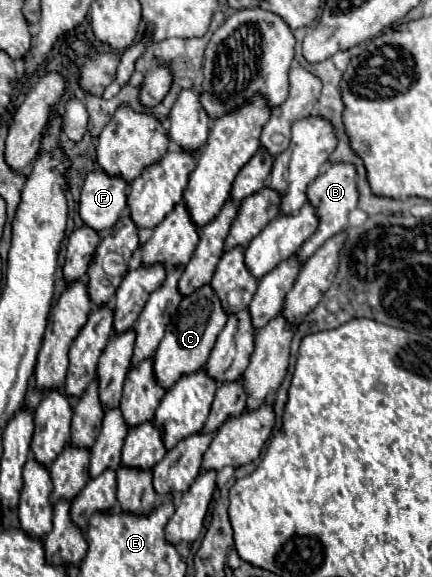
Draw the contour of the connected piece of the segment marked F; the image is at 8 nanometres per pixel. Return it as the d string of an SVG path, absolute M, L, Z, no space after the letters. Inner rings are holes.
M105 170L87 174L79 214L87 226L101 232L111 228L127 206L127 182L121 176L109 176Z

